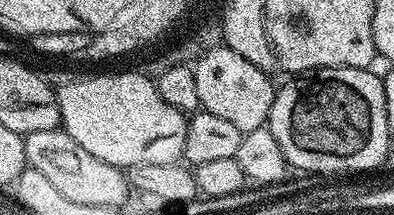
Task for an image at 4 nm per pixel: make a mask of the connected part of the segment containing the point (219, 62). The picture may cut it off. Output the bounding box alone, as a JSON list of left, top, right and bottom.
[194,43,274,135]

